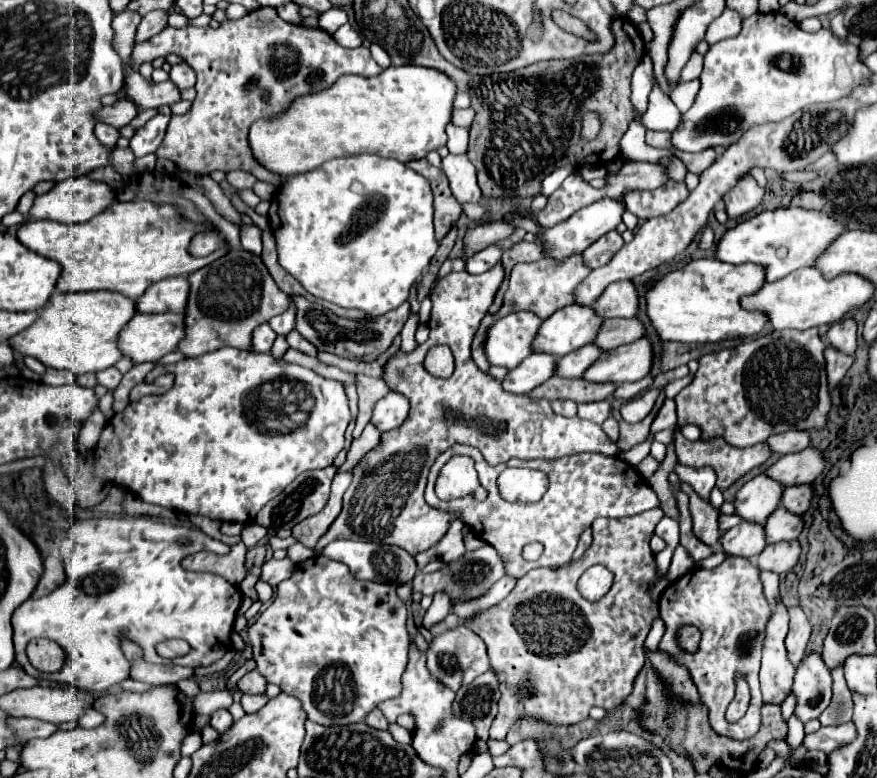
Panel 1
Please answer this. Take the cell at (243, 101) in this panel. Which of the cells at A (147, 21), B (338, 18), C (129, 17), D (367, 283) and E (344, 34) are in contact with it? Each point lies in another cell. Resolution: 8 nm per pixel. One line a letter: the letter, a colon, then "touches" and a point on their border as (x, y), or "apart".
A: touches (151, 37)
B: touches (324, 31)
C: touches (130, 53)
D: touches (283, 185)
E: touches (341, 45)

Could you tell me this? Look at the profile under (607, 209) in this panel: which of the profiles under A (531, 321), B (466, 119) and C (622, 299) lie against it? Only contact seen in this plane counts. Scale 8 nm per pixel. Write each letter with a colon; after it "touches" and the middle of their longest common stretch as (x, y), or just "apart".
A: apart
B: apart
C: apart

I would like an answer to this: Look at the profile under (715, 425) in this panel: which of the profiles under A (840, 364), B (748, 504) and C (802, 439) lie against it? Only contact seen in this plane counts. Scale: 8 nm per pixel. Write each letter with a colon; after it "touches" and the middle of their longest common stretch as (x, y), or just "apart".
A: touches (825, 369)
B: apart
C: touches (787, 431)

